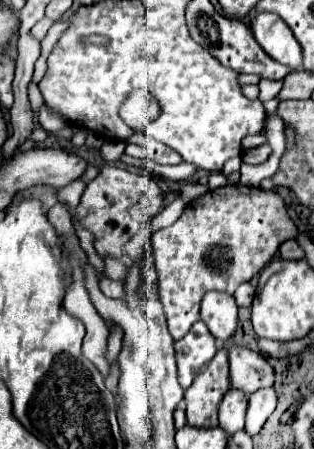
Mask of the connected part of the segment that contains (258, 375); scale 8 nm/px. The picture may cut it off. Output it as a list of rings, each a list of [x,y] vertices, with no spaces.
[[[233,347],[229,351],[229,363],[231,385],[245,395],[251,395],[263,387],[273,387],[273,367],[265,361],[263,355],[247,347]]]

